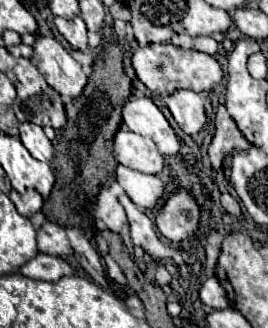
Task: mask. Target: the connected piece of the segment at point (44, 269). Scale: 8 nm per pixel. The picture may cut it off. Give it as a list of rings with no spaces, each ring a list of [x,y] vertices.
[[[37,254],[33,260],[29,260],[21,270],[23,276],[33,278],[33,280],[45,280],[45,282],[57,282],[63,276],[69,276],[73,270],[71,266],[59,258],[59,256],[49,256],[49,254]]]

